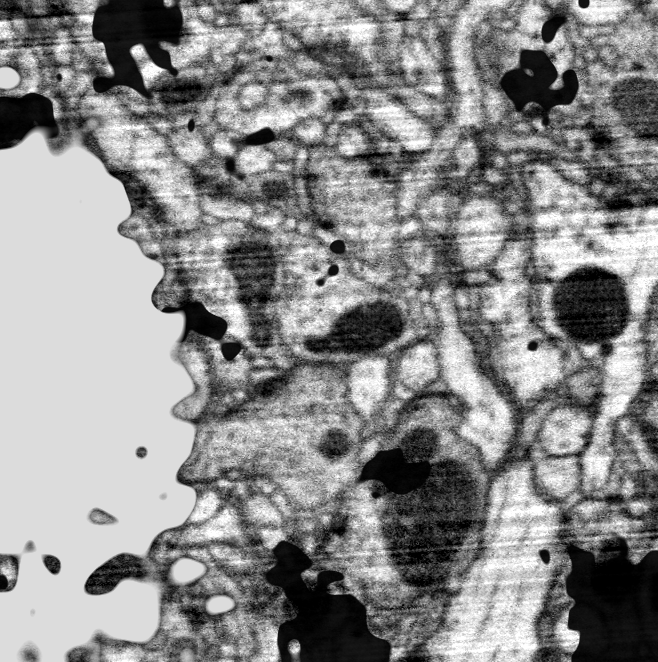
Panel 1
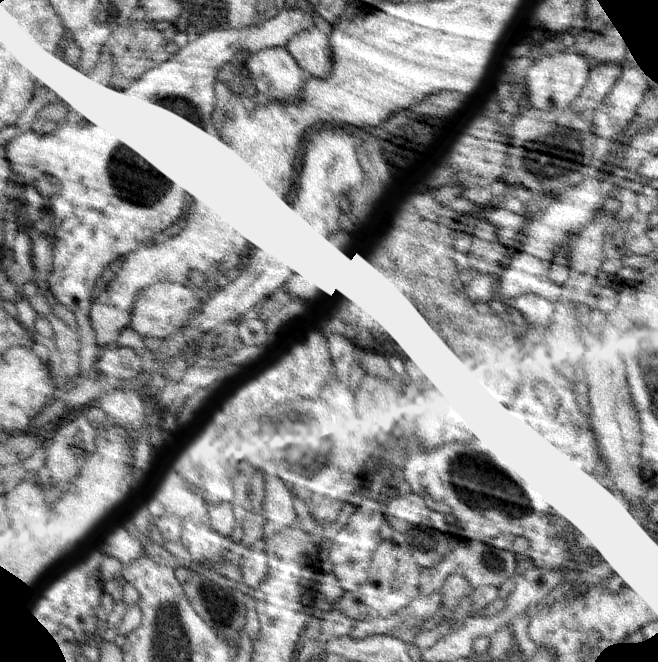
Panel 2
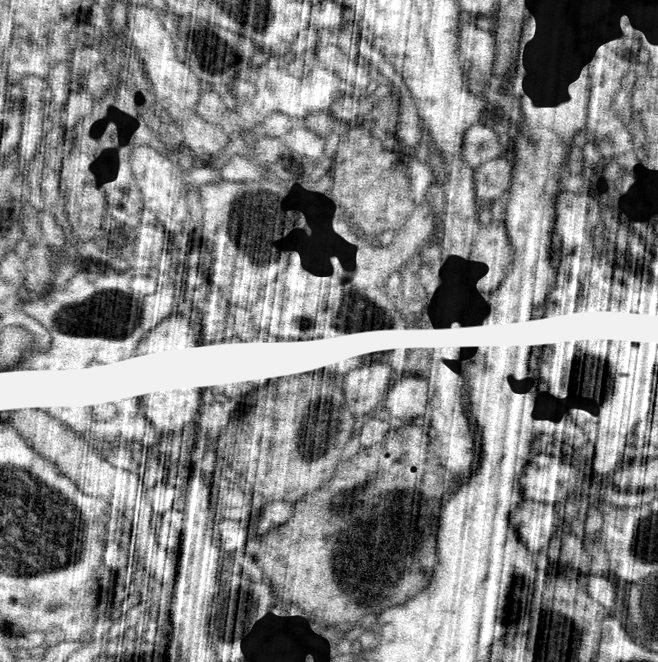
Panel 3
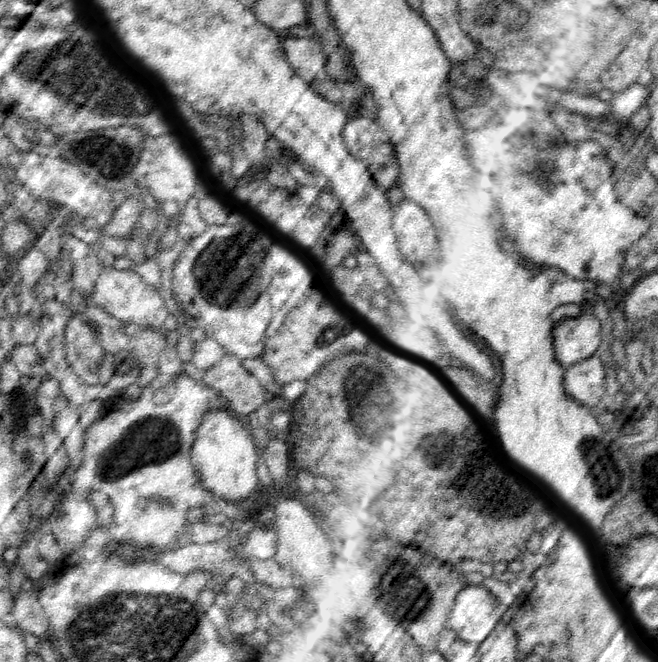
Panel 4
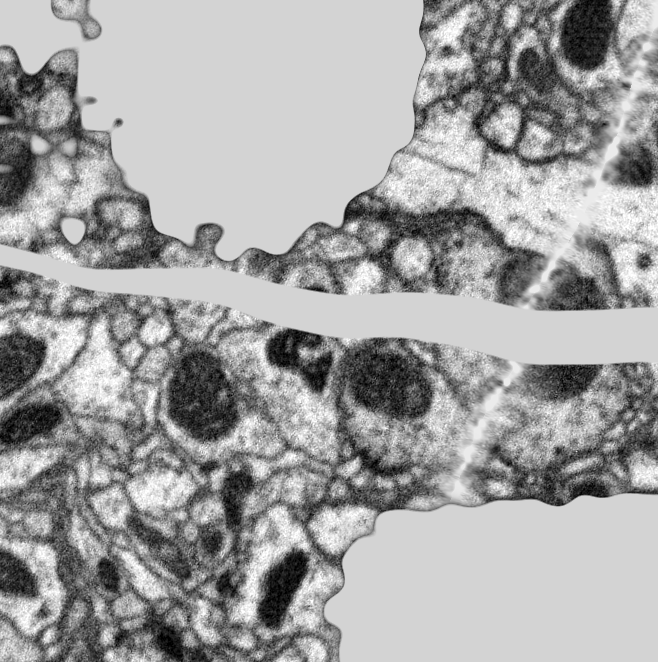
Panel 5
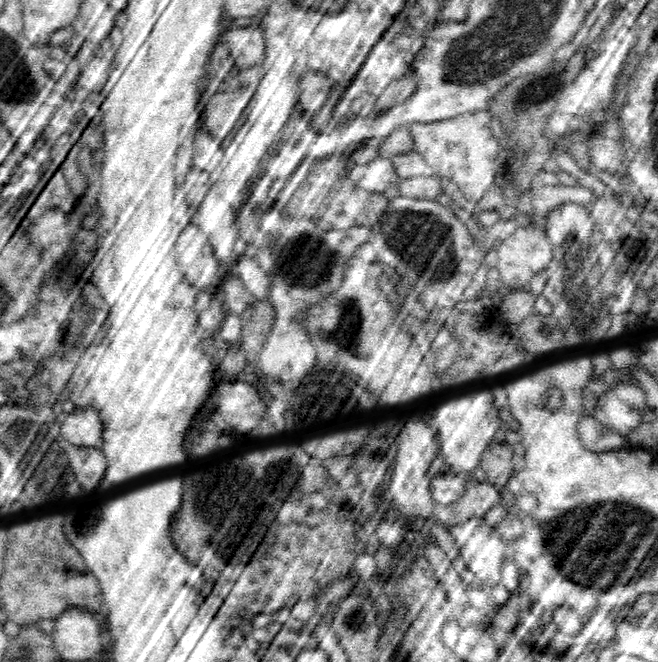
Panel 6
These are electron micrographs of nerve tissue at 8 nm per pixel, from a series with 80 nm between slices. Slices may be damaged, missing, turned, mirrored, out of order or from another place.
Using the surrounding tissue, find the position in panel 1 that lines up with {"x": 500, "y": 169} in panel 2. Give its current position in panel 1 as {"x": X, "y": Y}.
{"x": 318, "y": 566}

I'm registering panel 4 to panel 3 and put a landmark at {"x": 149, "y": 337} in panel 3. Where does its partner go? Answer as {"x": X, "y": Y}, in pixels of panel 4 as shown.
{"x": 195, "y": 439}

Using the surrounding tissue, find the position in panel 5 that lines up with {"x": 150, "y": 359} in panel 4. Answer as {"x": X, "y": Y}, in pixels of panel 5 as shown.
{"x": 219, "y": 523}

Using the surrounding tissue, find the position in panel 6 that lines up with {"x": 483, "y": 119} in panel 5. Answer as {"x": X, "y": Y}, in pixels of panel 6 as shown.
{"x": 86, "y": 408}

